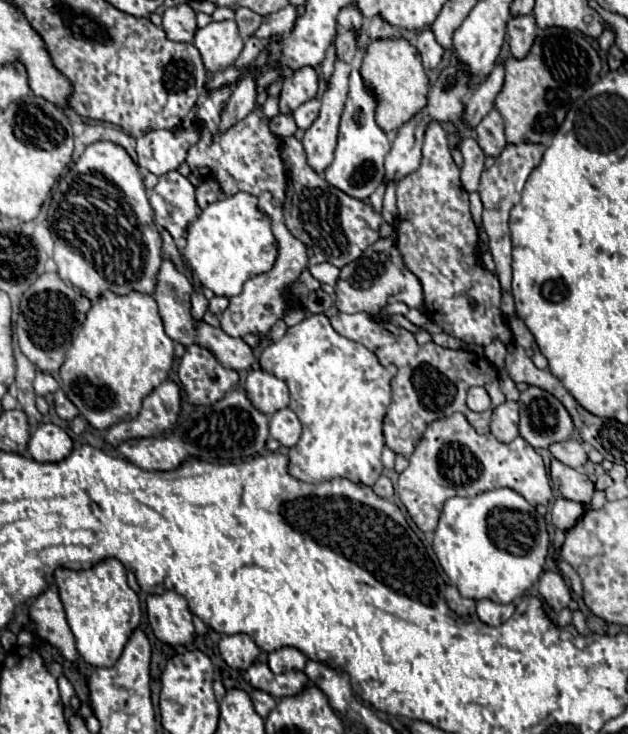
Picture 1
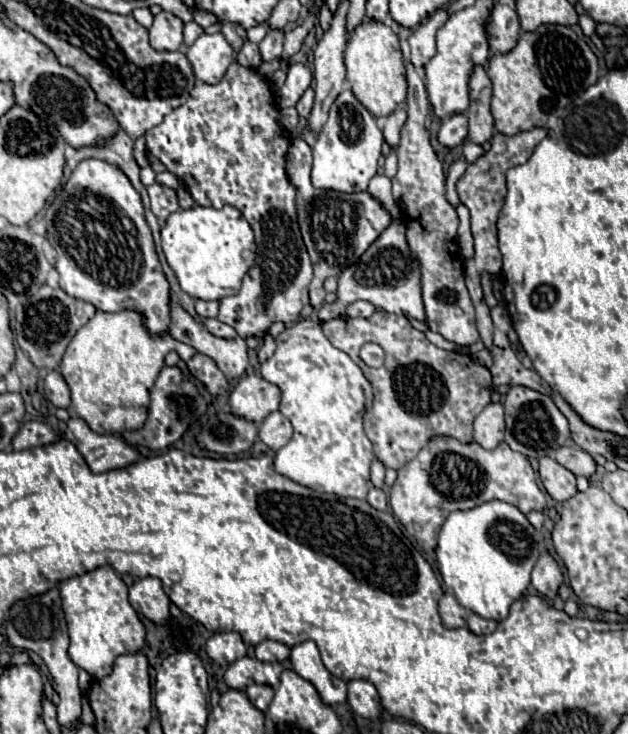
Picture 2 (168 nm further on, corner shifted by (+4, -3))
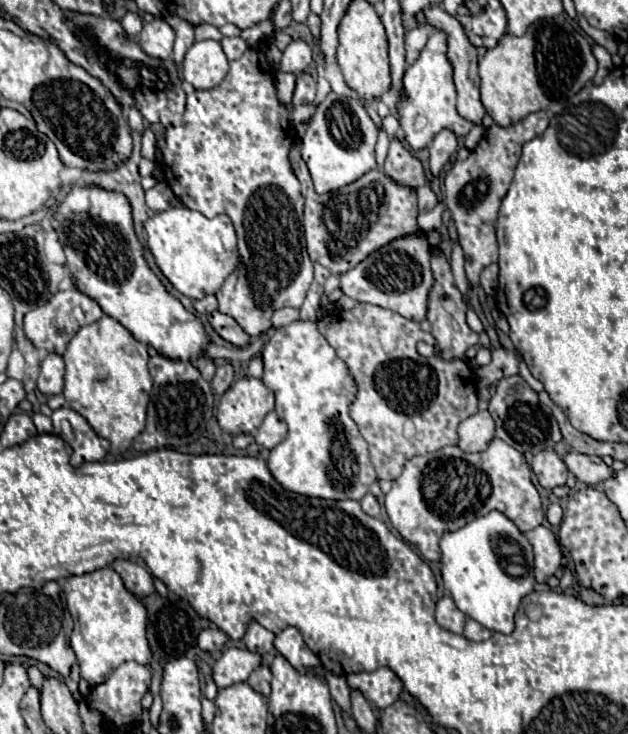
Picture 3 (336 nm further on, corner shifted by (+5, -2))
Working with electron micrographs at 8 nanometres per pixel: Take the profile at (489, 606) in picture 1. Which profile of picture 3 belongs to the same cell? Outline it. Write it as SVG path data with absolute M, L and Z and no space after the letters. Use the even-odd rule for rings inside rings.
M466 619L466 627L464 627L464 637L470 641L486 641L492 637L492 631L488 631L486 627L482 627L480 623L476 623L474 619Z

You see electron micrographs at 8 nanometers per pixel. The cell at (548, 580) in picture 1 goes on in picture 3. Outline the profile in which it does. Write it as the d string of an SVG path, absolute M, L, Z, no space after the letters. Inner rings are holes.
M544 525L524 533L524 537L534 547L534 575L536 575L536 581L546 583L546 579L552 577L560 567L562 547L560 547L556 535Z

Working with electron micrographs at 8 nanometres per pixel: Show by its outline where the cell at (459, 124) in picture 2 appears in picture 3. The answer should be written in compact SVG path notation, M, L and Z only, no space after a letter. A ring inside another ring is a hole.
M440 131L432 139L432 143L428 147L432 177L438 177L438 173L450 161L450 157L456 153L456 149L458 149L458 139L456 139L456 135L452 135L452 131Z

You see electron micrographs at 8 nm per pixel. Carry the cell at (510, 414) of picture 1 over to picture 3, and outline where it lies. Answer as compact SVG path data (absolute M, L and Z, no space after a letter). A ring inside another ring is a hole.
M478 411L476 415L464 419L458 425L458 447L466 453L478 453L488 447L494 437L494 423L488 411Z

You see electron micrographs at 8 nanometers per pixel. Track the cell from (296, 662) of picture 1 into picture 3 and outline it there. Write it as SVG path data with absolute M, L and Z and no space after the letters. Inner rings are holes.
M250 621L250 623L248 623L248 629L246 629L244 637L242 637L244 645L246 645L252 653L258 653L258 655L270 653L270 651L274 649L272 639L274 639L274 633L268 631L266 627L262 627L262 625L256 623L256 621Z

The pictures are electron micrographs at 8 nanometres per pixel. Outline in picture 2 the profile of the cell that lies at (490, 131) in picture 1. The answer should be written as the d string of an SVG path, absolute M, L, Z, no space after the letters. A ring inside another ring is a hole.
M481 66L473 70L469 88L471 88L471 104L467 108L469 116L467 140L481 146L493 138L495 128L495 120L491 114L491 80Z

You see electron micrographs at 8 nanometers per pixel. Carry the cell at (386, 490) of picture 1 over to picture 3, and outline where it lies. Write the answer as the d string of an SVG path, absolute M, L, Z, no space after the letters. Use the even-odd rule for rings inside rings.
M366 493L364 499L360 501L360 505L362 505L362 511L364 511L366 515L370 515L370 517L378 517L378 513L380 513L380 505L378 505L378 501L376 501L376 497L374 497L372 493Z

